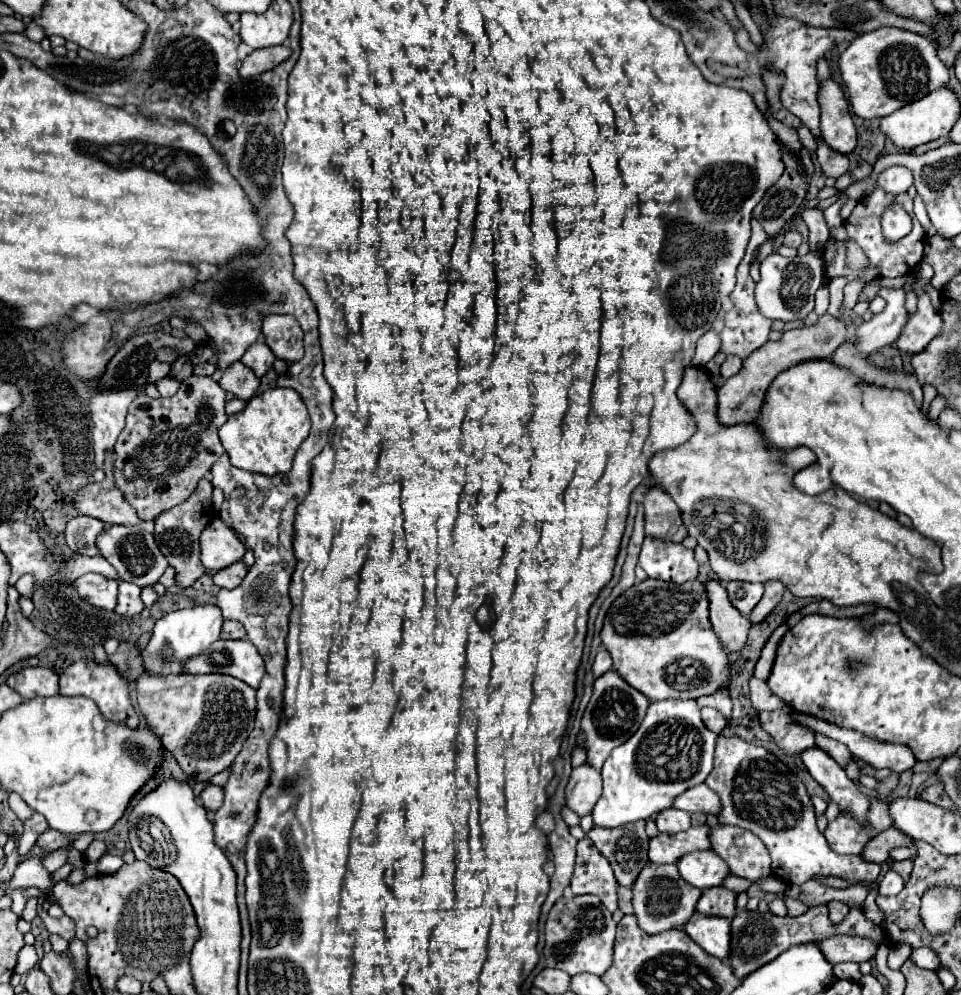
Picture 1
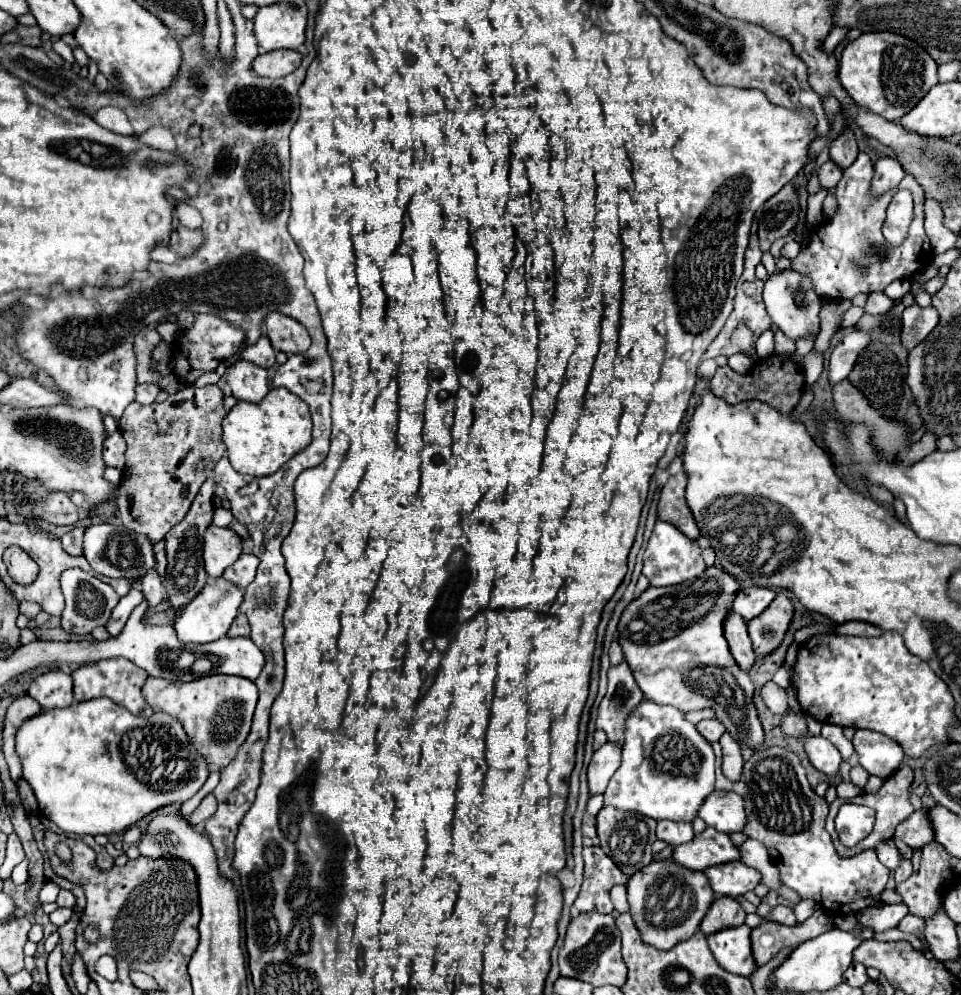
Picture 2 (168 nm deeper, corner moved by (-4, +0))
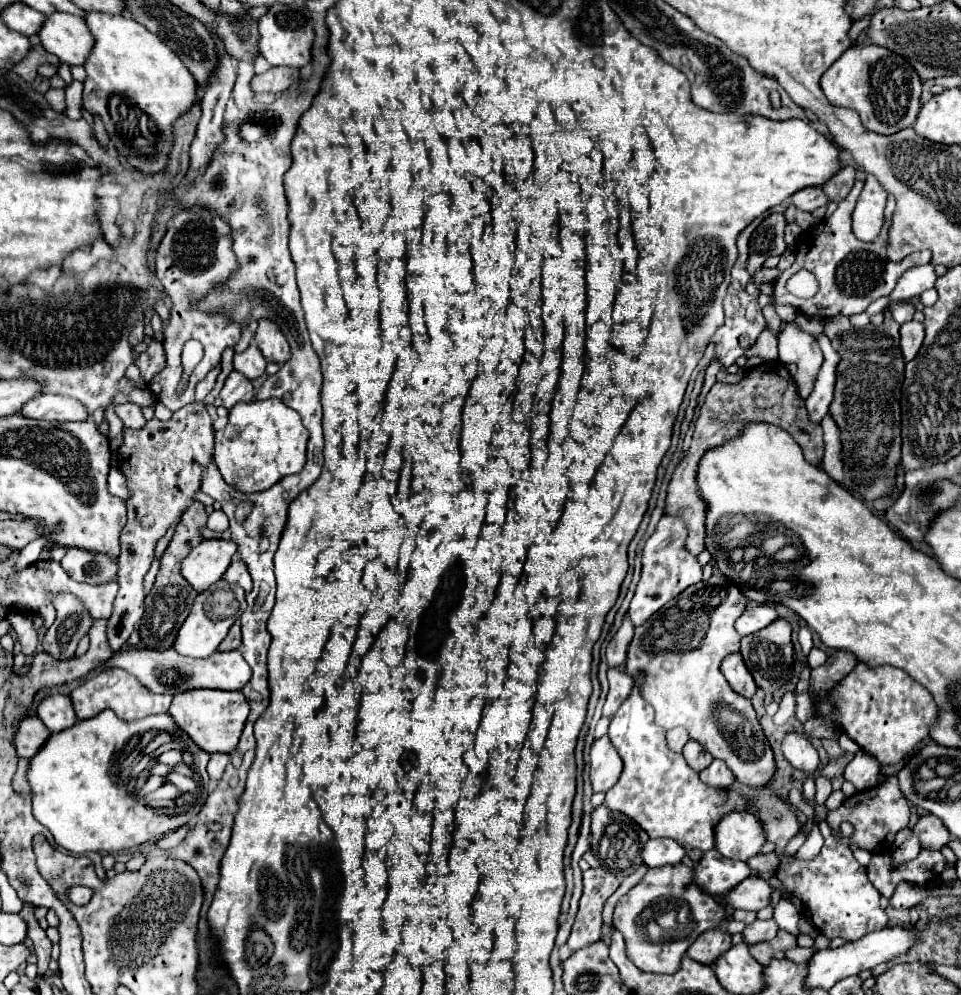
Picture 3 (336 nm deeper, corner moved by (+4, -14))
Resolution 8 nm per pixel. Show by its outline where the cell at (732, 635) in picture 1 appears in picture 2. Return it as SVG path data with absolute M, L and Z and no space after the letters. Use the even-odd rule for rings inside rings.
M728 611L728 617L724 619L724 635L726 635L730 653L734 655L736 663L740 665L740 669L748 671L754 665L756 655L754 655L752 641L746 631L746 621L738 613Z

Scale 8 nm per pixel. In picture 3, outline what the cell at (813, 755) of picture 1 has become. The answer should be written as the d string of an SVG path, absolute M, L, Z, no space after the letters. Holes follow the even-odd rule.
M788 733L782 741L782 753L794 769L800 769L808 775L814 775L814 771L818 767L818 753L806 735Z

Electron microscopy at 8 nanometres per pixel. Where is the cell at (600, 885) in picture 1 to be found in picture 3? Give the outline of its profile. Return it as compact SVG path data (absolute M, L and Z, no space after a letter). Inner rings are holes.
M584 871L584 893L580 899L580 909L572 927L572 935L568 939L570 953L580 951L580 947L588 947L588 943L596 943L600 939L604 903L618 887L620 881L610 871Z

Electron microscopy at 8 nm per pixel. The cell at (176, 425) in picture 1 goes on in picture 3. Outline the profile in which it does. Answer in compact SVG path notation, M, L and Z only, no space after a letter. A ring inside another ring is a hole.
M190 403L176 411L170 421L150 419L142 429L124 431L124 443L120 447L118 465L124 471L132 497L126 501L128 523L120 535L120 559L118 559L118 585L120 591L114 599L114 609L108 619L108 645L112 651L120 651L130 633L136 629L144 615L144 575L150 569L156 541L176 523L182 511L192 503L194 493L200 487L202 473L206 471L214 449L212 419L202 403Z

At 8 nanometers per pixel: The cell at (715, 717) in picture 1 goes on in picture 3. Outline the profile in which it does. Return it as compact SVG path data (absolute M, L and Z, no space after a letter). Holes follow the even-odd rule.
M688 741L688 743L684 745L682 755L684 755L684 759L688 761L688 765L690 765L694 771L698 771L698 773L712 763L712 755L710 755L700 743L696 743L696 741Z

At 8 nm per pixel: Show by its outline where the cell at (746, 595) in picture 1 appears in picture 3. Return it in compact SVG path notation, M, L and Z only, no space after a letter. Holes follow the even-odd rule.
M768 605L750 607L736 619L736 631L740 635L750 635L750 633L760 631L762 627L768 627L776 619L778 619L778 613L774 607L768 607Z

